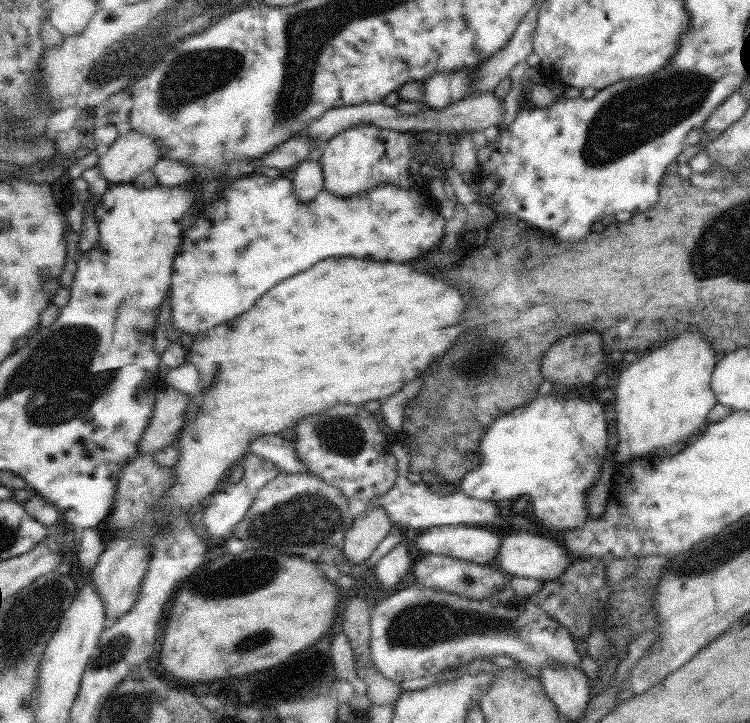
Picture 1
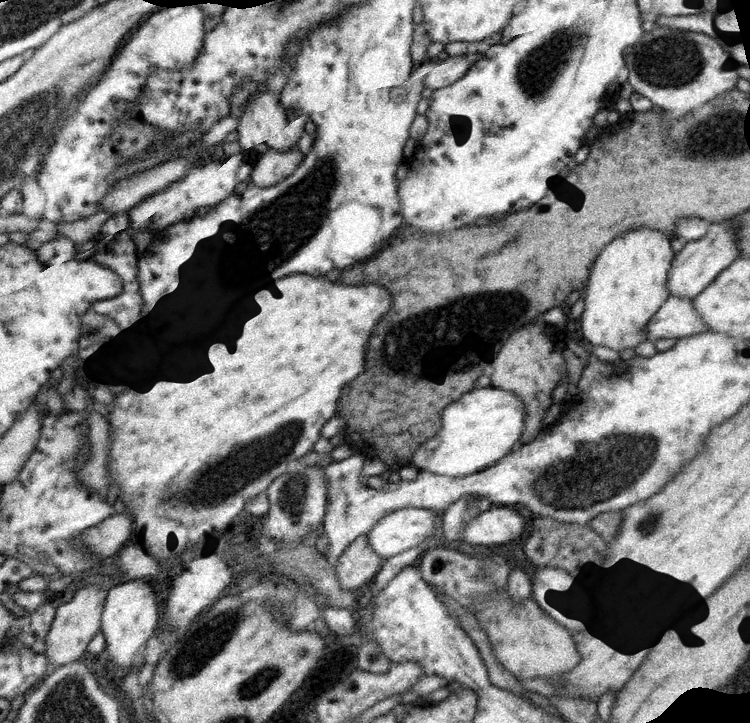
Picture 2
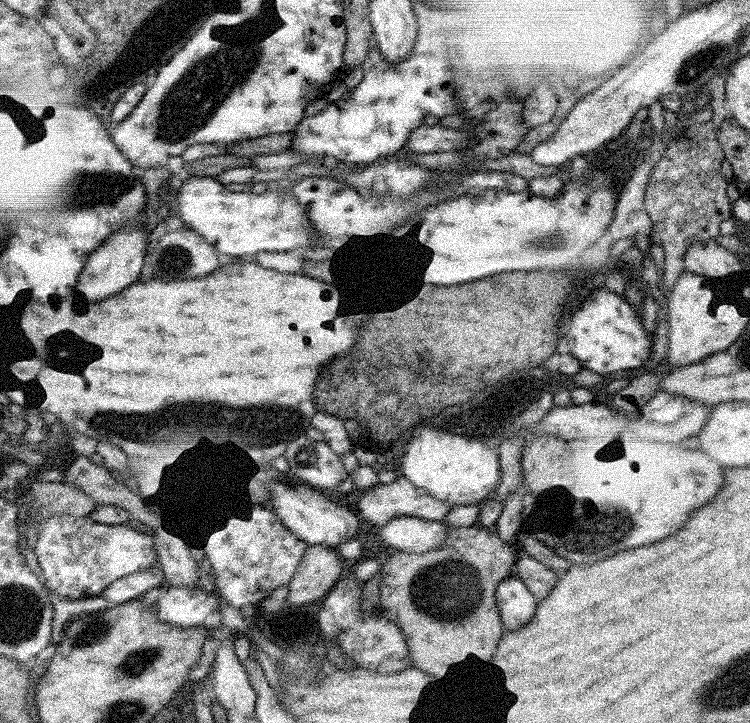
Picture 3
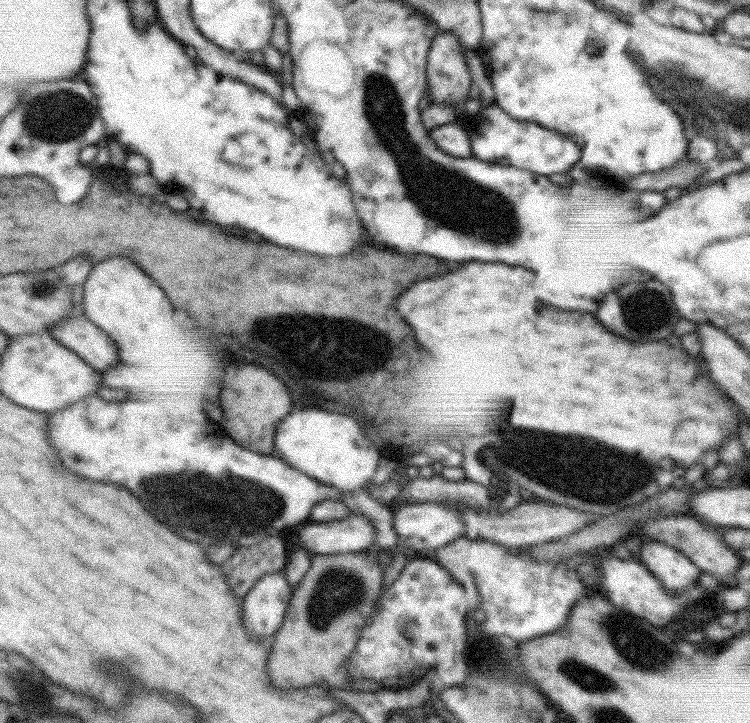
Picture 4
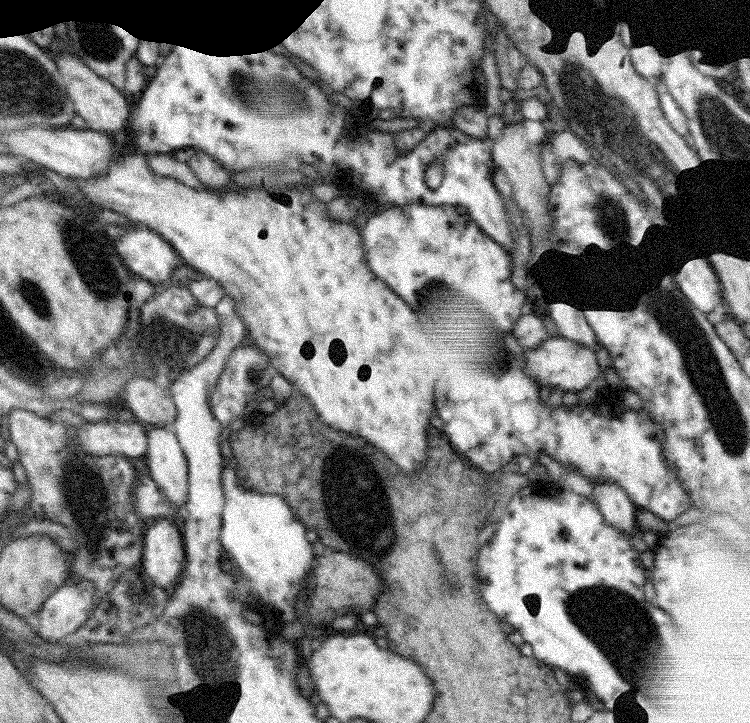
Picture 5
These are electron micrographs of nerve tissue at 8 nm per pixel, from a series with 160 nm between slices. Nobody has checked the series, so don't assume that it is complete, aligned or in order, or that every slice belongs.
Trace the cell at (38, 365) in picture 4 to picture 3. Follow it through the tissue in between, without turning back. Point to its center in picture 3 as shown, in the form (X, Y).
(739, 434)

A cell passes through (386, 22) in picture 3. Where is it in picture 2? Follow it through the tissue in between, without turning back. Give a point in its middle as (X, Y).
(260, 131)

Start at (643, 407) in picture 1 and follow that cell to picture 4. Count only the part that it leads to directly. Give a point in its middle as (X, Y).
(117, 299)

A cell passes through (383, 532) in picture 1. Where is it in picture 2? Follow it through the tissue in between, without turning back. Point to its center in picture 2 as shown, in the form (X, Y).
(358, 563)

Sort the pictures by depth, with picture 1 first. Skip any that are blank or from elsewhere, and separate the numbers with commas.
1, 5, 2, 4, 3

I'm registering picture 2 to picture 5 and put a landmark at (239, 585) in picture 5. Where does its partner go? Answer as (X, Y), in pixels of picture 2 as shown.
(538, 446)

